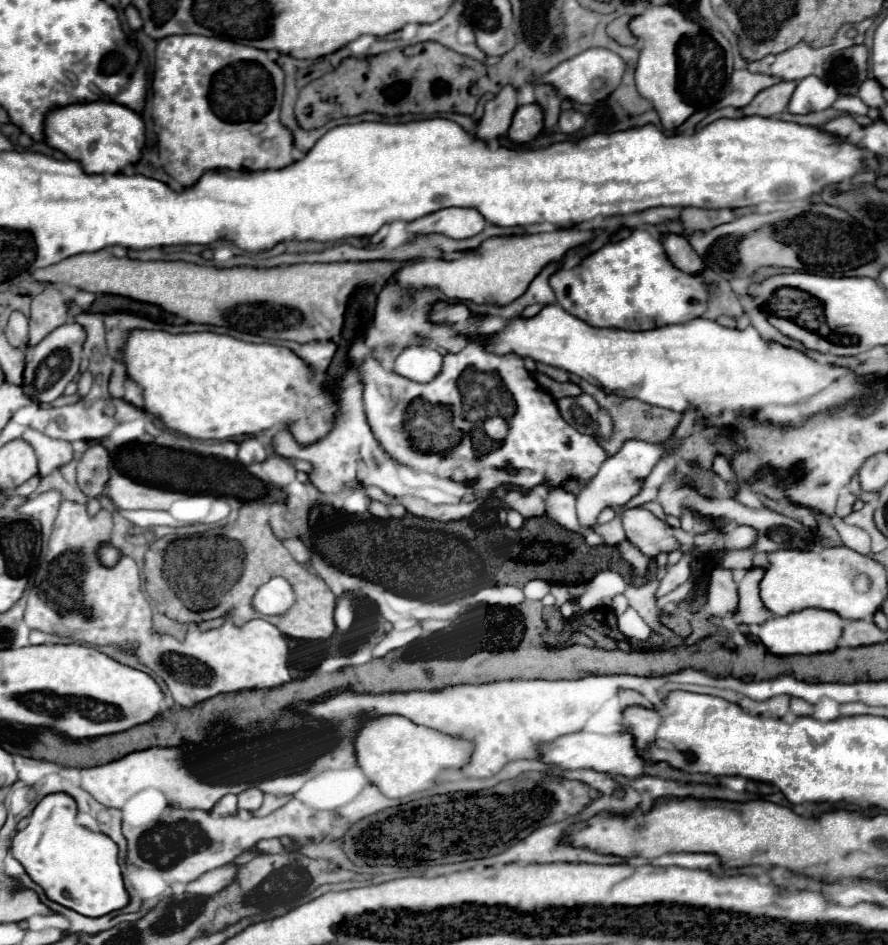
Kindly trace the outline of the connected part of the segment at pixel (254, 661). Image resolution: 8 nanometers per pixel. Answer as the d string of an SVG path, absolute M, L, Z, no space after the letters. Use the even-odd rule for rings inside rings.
M63 501L59 507L59 515L53 525L53 533L49 537L47 555L37 571L35 587L27 595L27 609L25 609L25 623L31 629L39 629L43 633L53 633L59 637L71 637L75 641L85 641L91 645L121 645L121 647L135 647L141 663L153 669L169 687L173 699L183 707L193 707L205 699L211 699L219 693L237 693L249 689L273 689L291 681L287 669L289 647L281 631L265 619L251 619L237 627L227 621L219 629L199 631L197 625L189 625L187 639L183 643L175 641L173 637L159 637L159 633L151 627L151 605L141 591L141 577L139 567L131 557L121 557L115 567L103 567L97 557L97 549L101 543L109 543L111 539L113 517L109 511L99 511L99 515L91 517L87 507L73 501Z

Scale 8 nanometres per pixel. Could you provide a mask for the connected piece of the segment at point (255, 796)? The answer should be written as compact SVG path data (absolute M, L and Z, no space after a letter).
M247 789L243 793L239 793L239 809L245 811L257 811L263 803L263 793L259 789Z

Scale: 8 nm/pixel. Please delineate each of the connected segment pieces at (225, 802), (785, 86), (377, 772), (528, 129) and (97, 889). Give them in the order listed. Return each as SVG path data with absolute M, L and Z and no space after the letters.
M225 795L211 811L213 815L235 815L237 813L237 795Z
M781 81L781 85L773 85L773 89L765 89L765 93L759 93L745 109L741 109L743 117L749 115L761 115L761 117L773 117L785 111L785 105L789 103L789 97L793 95L795 81Z
M377 717L377 721L365 721L363 725L357 735L357 761L365 775L389 799L403 799L427 791L435 787L443 771L461 769L471 761L471 741L417 725L405 717Z
M531 103L531 105L523 105L515 111L507 137L515 145L521 145L521 143L533 141L541 131L543 131L543 111L537 103Z
M67 793L45 795L27 815L27 827L11 839L13 857L37 883L49 901L55 901L85 917L103 917L129 905L123 883L119 845L101 831L91 831L77 823L77 803Z

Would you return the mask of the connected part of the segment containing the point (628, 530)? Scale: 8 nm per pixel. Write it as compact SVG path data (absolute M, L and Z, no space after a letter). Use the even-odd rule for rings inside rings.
M631 507L625 509L621 515L623 529L627 539L645 555L653 557L661 551L673 551L673 549L683 549L683 553L689 553L691 549L685 545L679 545L675 537L667 531L665 523L657 519L651 511L643 507Z

